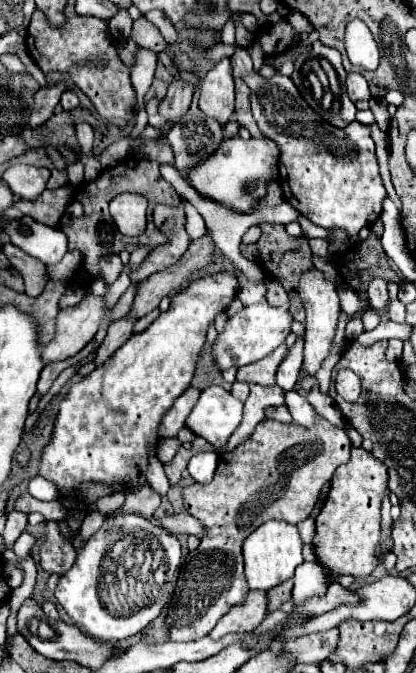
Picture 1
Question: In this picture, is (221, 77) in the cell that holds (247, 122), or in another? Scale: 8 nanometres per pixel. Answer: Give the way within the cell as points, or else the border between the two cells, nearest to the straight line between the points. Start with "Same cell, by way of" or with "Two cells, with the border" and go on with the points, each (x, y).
Two cells, with the border (232, 119), (232, 115), (234, 115), (235, 111), (236, 100), (235, 78)

